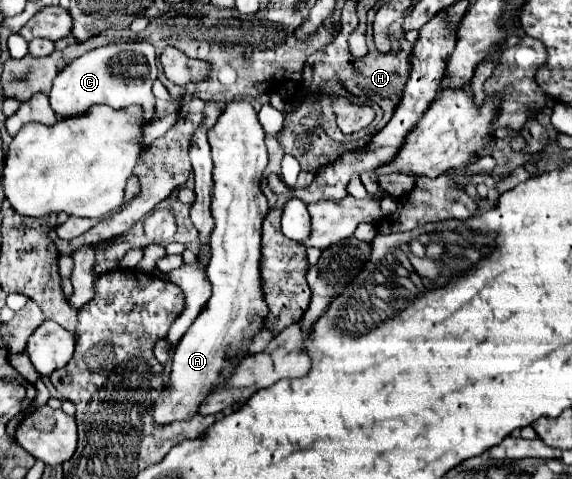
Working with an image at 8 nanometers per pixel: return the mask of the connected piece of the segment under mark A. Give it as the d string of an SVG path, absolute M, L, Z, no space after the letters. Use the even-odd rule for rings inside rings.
M229 101L223 103L221 115L217 123L209 129L209 145L213 151L213 201L211 211L215 219L215 229L211 233L211 259L209 259L209 283L211 283L211 297L205 303L205 309L197 315L197 319L191 323L187 333L181 337L177 351L173 355L173 369L169 377L169 385L163 389L159 399L153 407L153 417L157 423L173 423L173 421L185 421L189 415L198 411L199 406L206 398L206 394L212 387L219 385L230 377L235 365L233 359L239 355L239 351L245 349L249 339L261 329L261 319L267 317L269 307L263 297L261 287L261 223L263 217L269 211L267 197L261 191L261 175L267 167L267 145L265 145L265 131L257 119L257 111L249 101Z

